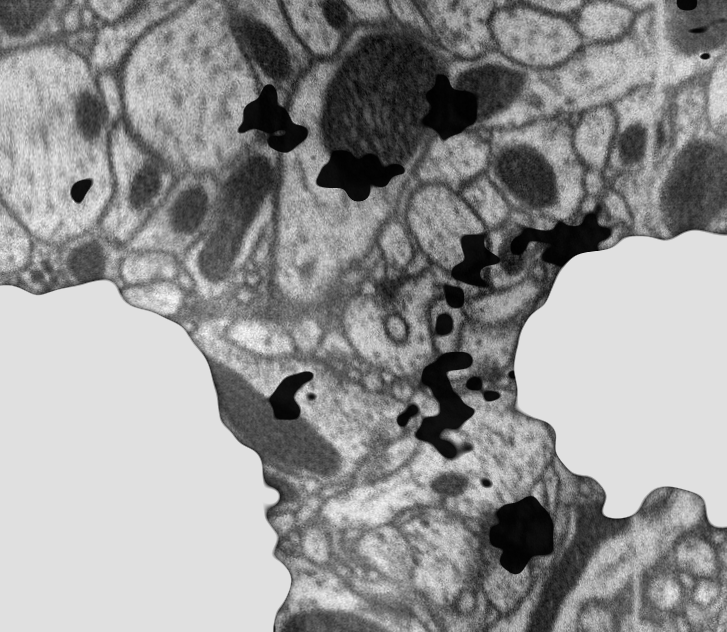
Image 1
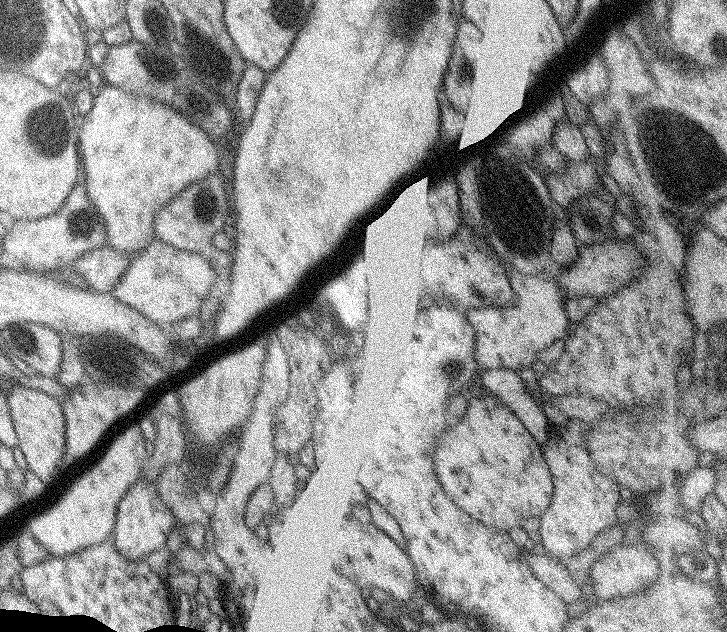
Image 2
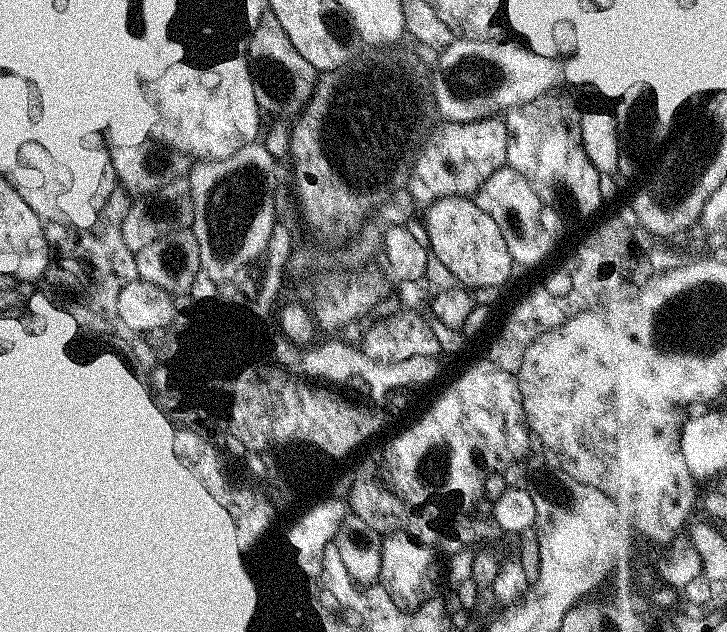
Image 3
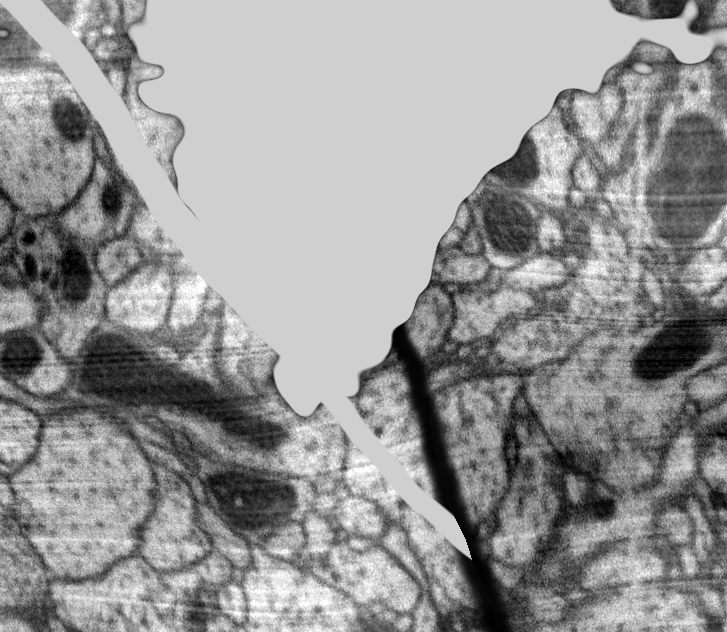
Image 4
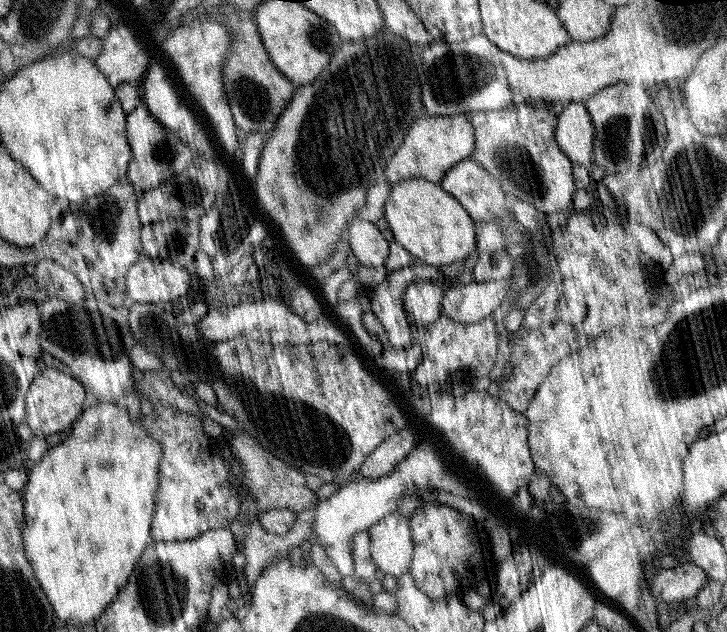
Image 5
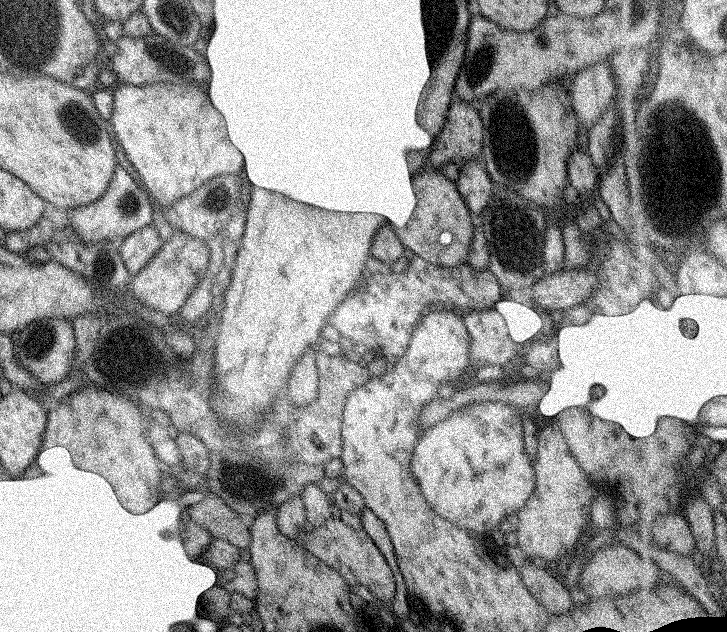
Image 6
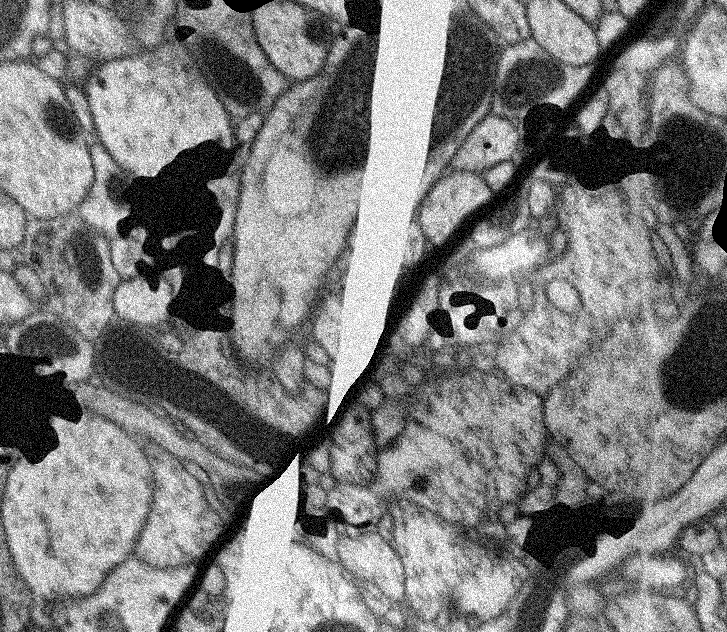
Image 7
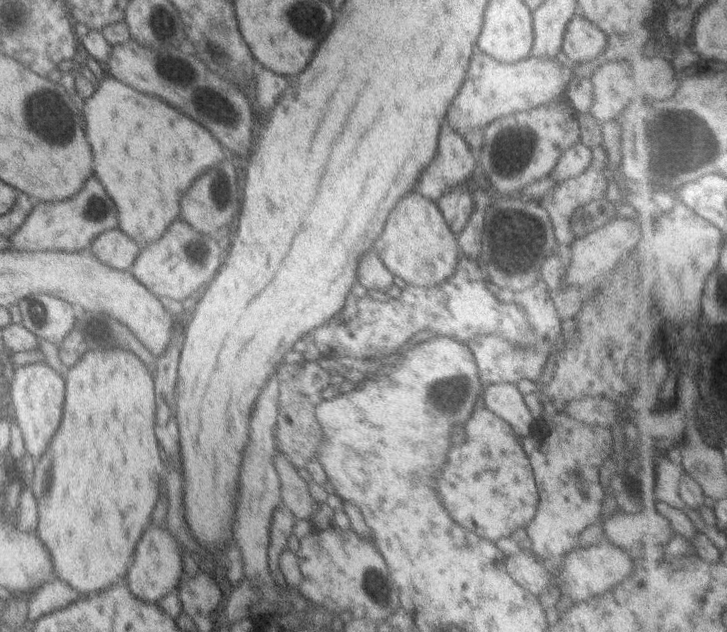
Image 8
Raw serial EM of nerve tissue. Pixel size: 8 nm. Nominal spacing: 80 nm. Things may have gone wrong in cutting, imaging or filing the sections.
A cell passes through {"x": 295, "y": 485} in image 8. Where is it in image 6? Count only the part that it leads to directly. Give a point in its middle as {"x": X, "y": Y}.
{"x": 317, "y": 505}

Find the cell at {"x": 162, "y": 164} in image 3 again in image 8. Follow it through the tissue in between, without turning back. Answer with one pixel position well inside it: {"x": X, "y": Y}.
{"x": 66, "y": 227}

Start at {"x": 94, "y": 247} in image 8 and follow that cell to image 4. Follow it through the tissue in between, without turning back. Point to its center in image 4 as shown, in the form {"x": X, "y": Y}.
{"x": 115, "y": 261}

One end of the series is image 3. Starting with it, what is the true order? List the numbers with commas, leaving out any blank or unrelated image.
3, 5, 1, 7, 4, 6, 2, 8

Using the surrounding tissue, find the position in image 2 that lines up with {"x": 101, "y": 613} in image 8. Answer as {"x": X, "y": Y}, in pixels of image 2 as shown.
{"x": 85, "y": 573}

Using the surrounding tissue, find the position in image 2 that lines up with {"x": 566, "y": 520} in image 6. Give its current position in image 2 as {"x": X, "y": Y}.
{"x": 586, "y": 523}

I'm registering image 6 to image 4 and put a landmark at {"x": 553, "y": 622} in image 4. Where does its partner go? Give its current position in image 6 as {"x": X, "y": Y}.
{"x": 571, "y": 619}

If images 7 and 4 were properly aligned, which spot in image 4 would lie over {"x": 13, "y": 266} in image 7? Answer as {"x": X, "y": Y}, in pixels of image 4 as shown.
{"x": 0, "y": 267}

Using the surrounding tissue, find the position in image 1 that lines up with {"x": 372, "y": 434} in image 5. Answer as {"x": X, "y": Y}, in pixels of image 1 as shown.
{"x": 364, "y": 451}

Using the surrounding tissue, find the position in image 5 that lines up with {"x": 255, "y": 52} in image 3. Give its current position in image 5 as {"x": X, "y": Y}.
{"x": 242, "y": 78}

